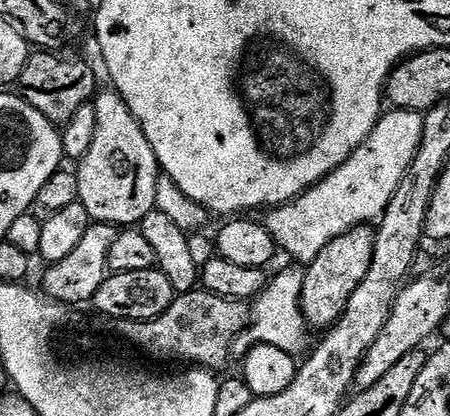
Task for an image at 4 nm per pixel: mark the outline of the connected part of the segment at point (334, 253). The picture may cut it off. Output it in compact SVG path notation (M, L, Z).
M370 226L353 228L348 234L340 234L306 268L306 277L302 287L302 313L311 329L329 330L344 314L348 298L356 294L356 286L364 282L368 266L372 266L375 229Z

